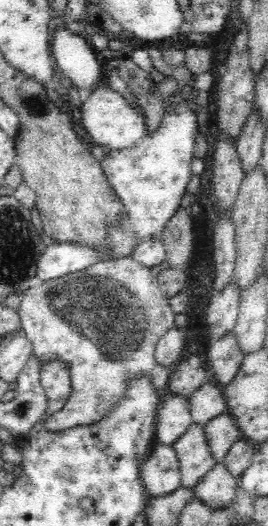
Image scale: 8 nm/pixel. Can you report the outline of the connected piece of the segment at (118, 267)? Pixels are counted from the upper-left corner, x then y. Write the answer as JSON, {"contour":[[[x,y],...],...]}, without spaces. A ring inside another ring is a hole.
{"contour":[[[131,256],[102,261],[95,263],[94,266],[89,266],[55,279],[44,280],[42,283],[36,283],[30,289],[27,289],[22,295],[23,301],[21,301],[18,313],[21,328],[29,341],[31,341],[33,355],[38,357],[42,365],[53,359],[66,361],[70,365],[70,374],[73,377],[73,383],[75,383],[75,395],[71,399],[67,399],[67,403],[62,410],[56,411],[51,417],[46,419],[45,428],[51,432],[71,428],[71,423],[91,424],[91,419],[99,419],[99,415],[103,415],[103,411],[107,411],[107,407],[111,407],[111,403],[115,403],[115,399],[119,399],[119,391],[123,391],[123,379],[131,379],[131,375],[139,375],[139,371],[147,371],[147,374],[150,374],[156,363],[154,355],[157,342],[163,338],[163,335],[169,333],[168,329],[174,324],[175,313],[168,305],[168,298],[159,290],[158,278],[151,274],[149,268],[143,267]]]}

